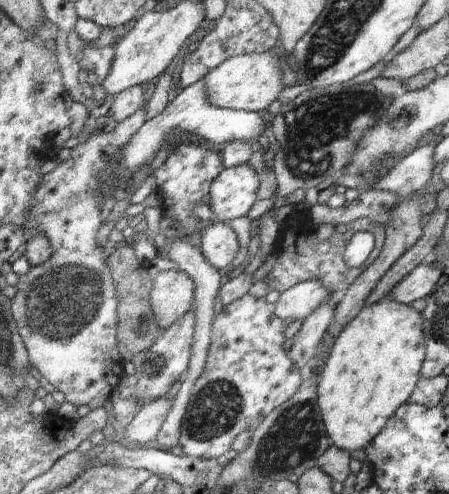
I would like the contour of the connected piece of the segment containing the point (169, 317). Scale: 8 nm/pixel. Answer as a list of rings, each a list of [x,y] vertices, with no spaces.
[[[185,271],[158,273],[152,290],[152,305],[161,325],[160,338],[175,321],[190,312],[196,301],[196,282]]]

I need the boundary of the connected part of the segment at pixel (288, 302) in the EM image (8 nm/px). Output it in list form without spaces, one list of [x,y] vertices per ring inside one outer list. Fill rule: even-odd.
[[[311,279],[291,286],[281,291],[274,303],[274,313],[277,318],[285,320],[303,320],[310,315],[317,305],[331,298],[331,292],[325,289],[318,280]]]

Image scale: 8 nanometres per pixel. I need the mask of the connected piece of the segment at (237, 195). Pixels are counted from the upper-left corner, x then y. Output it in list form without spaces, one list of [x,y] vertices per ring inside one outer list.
[[[246,163],[225,168],[211,184],[207,206],[221,223],[246,216],[251,204],[257,200],[258,183],[256,172]]]

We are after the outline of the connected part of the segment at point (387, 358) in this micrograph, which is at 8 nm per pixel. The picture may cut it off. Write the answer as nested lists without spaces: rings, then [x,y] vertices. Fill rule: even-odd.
[[[389,296],[363,306],[342,326],[319,370],[320,381],[316,388],[317,406],[331,444],[347,454],[369,444],[397,407],[408,401],[420,377],[418,372],[424,359],[424,348],[420,313],[411,304],[401,304]]]

